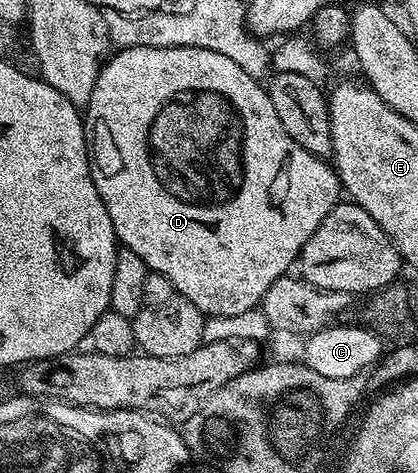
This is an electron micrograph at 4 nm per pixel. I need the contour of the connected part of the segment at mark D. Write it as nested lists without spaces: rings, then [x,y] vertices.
[[[133,47],[132,49],[120,49],[114,55],[116,57],[113,58],[114,56],[112,56],[99,71],[99,78],[93,87],[91,102],[85,107],[85,128],[87,131],[87,158],[91,164],[93,183],[105,203],[105,211],[109,211],[109,219],[113,223],[113,231],[118,244],[129,251],[137,251],[137,255],[141,255],[141,259],[150,272],[164,273],[173,283],[176,294],[196,305],[207,317],[241,315],[245,311],[256,308],[262,302],[265,291],[269,291],[272,283],[278,277],[284,276],[290,270],[287,269],[290,265],[292,268],[298,262],[299,253],[305,247],[305,243],[309,243],[313,231],[317,231],[317,227],[323,222],[325,215],[329,215],[331,209],[339,204],[341,200],[339,174],[324,158],[305,151],[305,147],[301,147],[301,143],[297,143],[288,135],[285,127],[281,127],[281,119],[277,119],[277,111],[273,111],[273,103],[269,99],[266,88],[256,78],[250,77],[245,71],[241,71],[241,67],[237,67],[237,63],[233,63],[233,59],[225,59],[225,55],[221,55],[217,51],[205,51],[201,47]]]

